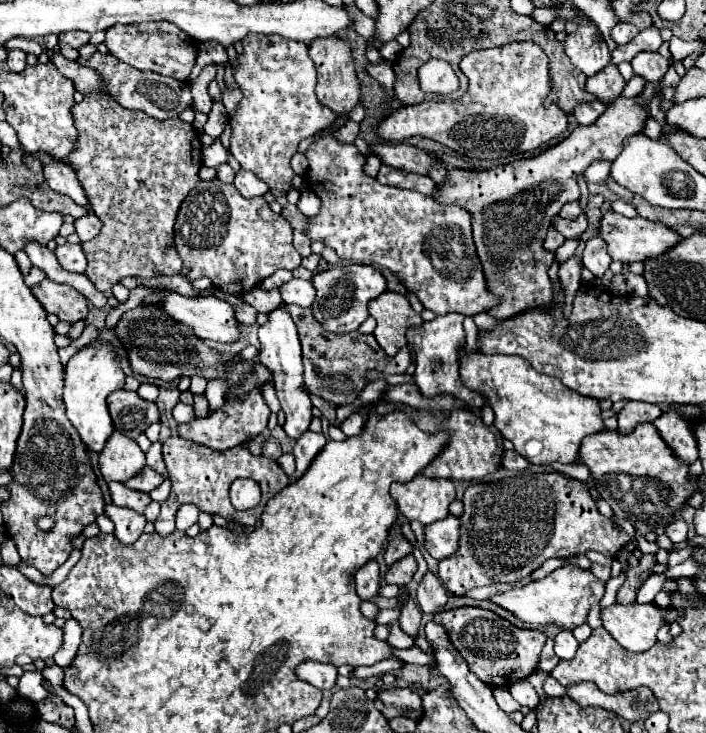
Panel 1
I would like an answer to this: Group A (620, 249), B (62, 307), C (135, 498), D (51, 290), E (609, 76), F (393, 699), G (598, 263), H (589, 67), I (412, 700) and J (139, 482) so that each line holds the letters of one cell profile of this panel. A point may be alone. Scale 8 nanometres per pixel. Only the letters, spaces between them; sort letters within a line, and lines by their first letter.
A
B D
C
E
F I
G
H
J

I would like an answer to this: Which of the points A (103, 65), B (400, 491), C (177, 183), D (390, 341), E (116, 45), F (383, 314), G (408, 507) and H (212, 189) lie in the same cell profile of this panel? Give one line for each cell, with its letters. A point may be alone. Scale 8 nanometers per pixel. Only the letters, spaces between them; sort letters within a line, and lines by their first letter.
A
B G
C
D F
E
H

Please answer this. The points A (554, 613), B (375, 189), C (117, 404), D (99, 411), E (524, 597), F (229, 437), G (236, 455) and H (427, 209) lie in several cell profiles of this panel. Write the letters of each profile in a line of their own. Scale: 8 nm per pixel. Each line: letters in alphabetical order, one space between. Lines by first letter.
A E
B H
C
D
F
G

